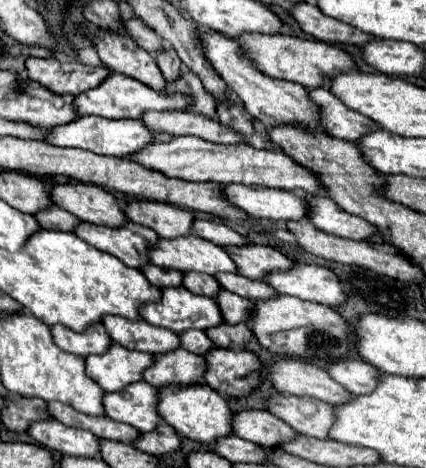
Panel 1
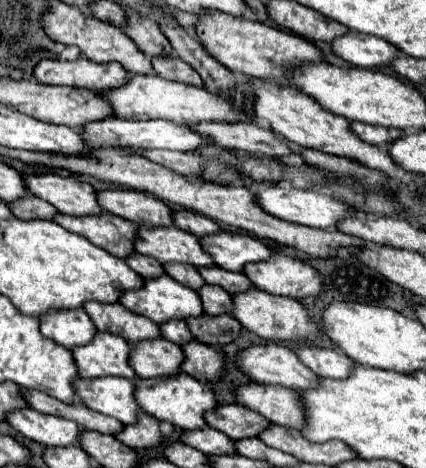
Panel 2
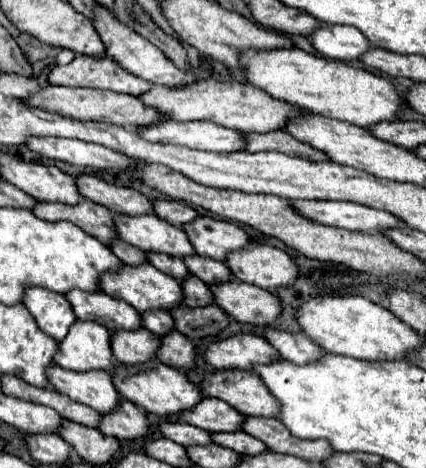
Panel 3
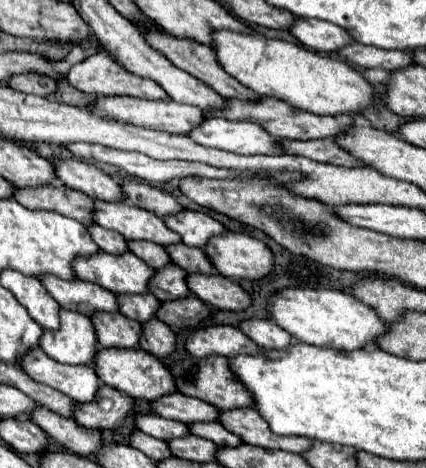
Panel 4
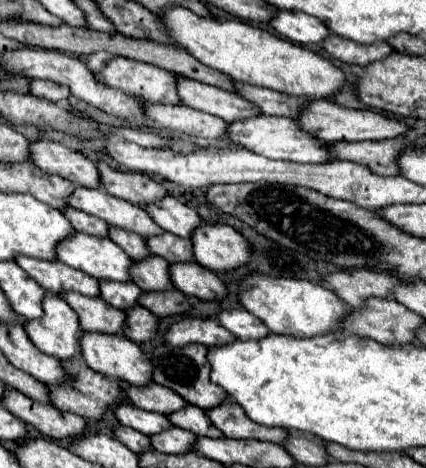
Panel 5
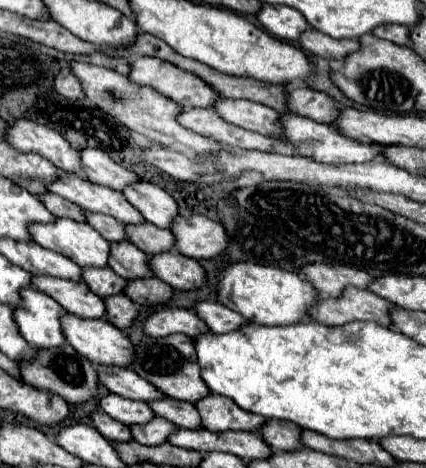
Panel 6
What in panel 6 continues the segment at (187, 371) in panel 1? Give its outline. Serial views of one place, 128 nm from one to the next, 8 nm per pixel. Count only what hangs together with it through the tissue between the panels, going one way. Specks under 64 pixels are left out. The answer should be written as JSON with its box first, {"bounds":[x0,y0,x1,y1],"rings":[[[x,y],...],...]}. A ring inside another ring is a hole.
{"bounds":[32,276,104,318],"rings":[[[34,276],[32,284],[78,318],[104,318],[104,300],[100,300],[100,296],[96,296],[84,282],[76,284],[70,280],[56,280],[52,276]]]}

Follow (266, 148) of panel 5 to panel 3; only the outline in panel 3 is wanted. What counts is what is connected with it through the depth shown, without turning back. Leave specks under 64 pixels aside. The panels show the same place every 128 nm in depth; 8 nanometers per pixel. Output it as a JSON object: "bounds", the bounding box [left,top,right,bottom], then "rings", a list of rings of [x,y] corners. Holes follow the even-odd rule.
{"bounds":[136,120,244,152],"rings":[[[168,120],[168,122],[138,128],[136,132],[158,144],[176,144],[176,146],[188,146],[194,150],[212,150],[212,152],[244,150],[242,132],[210,122]]]}

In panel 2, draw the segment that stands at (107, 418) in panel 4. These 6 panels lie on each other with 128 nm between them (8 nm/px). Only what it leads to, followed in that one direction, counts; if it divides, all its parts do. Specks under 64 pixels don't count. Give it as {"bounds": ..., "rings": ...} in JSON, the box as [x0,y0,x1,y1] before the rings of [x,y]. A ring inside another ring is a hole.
{"bounds":[116,412,164,450],"rings":[[[140,412],[138,422],[124,426],[124,430],[120,434],[116,434],[116,438],[134,450],[154,448],[160,442],[164,442],[164,434],[158,426],[158,420],[154,416],[148,416],[146,412]]]}

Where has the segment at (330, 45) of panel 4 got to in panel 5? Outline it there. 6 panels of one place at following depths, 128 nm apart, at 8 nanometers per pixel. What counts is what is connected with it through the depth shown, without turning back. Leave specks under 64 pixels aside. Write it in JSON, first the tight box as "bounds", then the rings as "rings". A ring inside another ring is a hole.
{"bounds":[270,10,332,44],"rings":[[[280,10],[270,24],[288,40],[296,44],[322,44],[332,32],[326,28],[324,22],[304,14],[304,12],[288,12]]]}

